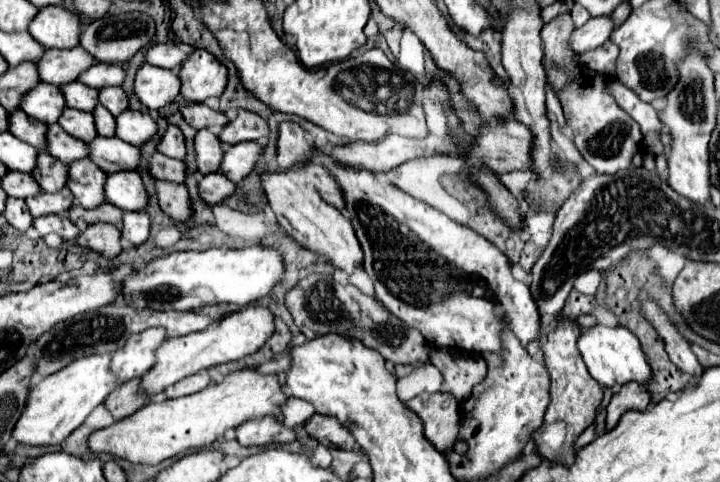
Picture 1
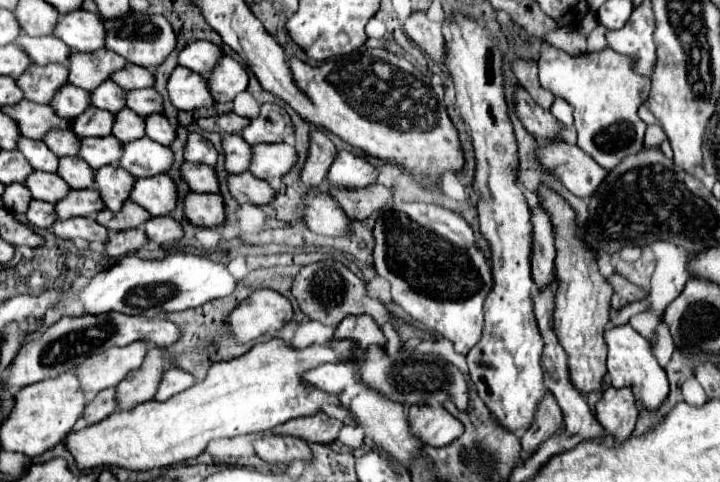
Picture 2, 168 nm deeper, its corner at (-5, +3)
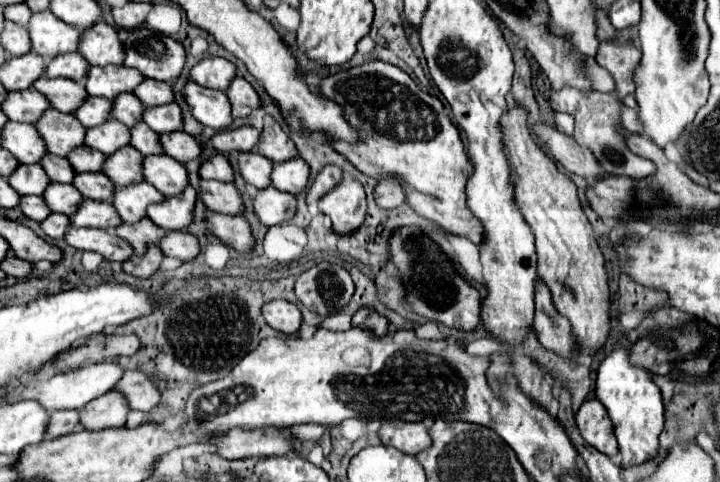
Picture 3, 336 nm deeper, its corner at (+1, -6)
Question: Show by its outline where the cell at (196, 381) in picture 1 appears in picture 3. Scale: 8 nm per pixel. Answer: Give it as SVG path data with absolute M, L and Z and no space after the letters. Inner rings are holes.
M126 370L124 378L120 380L120 386L114 386L114 390L124 390L124 394L128 394L132 410L150 412L150 408L154 408L162 400L162 392L156 380L148 378L144 372L138 370Z

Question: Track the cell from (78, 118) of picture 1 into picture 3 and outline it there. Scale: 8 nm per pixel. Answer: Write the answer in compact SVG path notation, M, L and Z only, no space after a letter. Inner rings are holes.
M110 118L104 124L86 130L84 146L102 154L112 154L122 146L128 146L128 128L120 126L120 122L114 122L114 118Z

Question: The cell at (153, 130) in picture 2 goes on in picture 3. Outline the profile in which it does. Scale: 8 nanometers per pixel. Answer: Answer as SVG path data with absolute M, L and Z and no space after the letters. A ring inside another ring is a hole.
M168 132L168 134L160 134L160 146L164 150L164 154L168 154L170 158L186 164L192 158L200 156L200 144L194 136L186 134L186 132Z

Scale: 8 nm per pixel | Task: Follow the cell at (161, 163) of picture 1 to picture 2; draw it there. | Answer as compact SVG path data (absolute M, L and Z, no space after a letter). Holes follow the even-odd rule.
M184 163L182 175L192 191L196 193L218 193L220 183L216 169L210 165L198 165L198 163Z

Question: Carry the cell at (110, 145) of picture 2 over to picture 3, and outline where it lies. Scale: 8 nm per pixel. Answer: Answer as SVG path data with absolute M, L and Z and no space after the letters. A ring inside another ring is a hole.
M124 146L114 154L106 156L102 164L102 174L106 174L114 184L128 186L128 182L140 182L140 152L132 150L132 146Z

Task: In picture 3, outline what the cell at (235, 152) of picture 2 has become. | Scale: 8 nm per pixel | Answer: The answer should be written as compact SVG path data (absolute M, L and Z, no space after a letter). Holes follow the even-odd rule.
M240 152L236 158L238 172L242 174L246 184L252 184L256 188L270 186L268 174L272 172L272 162L256 152Z

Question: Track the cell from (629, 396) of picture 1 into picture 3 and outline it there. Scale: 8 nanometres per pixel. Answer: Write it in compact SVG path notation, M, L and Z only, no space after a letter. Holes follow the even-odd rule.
M594 398L586 400L576 412L576 424L582 438L596 450L608 454L610 458L618 454L618 442L614 436L614 424L608 416L608 410Z

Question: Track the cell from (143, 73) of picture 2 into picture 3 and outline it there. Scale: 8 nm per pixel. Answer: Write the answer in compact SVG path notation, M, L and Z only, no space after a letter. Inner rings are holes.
M144 78L134 90L132 94L136 94L136 98L144 104L144 106L158 106L158 104L168 104L172 102L174 94L172 94L172 86L168 82L158 82L152 78Z

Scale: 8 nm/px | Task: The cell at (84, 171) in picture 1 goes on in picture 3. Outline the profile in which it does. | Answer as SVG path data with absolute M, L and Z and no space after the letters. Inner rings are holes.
M146 182L130 184L130 186L116 186L112 192L112 204L122 218L124 224L132 224L146 216L146 206L152 202L158 202L164 198L154 186L148 186Z

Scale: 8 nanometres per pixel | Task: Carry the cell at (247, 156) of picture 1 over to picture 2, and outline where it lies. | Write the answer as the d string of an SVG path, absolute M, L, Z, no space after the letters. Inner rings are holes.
M288 143L272 145L254 145L252 147L252 165L250 173L258 179L274 181L282 179L296 163L296 149Z

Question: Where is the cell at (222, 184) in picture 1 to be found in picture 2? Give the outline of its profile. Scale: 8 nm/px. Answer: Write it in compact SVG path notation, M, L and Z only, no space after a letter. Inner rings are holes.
M248 171L240 175L230 175L228 187L232 195L238 199L238 203L242 205L248 203L248 205L264 207L276 199L276 189L268 181L262 181Z

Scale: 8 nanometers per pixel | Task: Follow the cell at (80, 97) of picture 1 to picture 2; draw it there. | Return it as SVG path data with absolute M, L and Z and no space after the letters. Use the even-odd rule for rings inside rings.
M104 81L98 89L92 91L92 105L110 113L118 113L118 109L126 107L126 91L112 81Z

